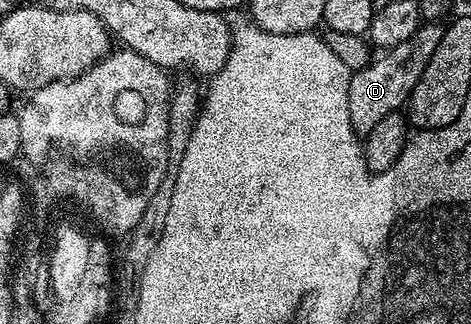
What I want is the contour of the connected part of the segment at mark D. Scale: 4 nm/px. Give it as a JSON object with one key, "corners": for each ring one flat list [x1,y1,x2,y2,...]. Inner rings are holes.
{"corners":[[440,23,421,24,410,39,381,52,366,67,353,72,348,88,348,106,350,123,357,135,369,133,374,123,380,122,386,115,401,112,407,106,408,96,414,91,422,71,426,71,426,63,430,63,430,55,434,55,444,31,445,26]]}

